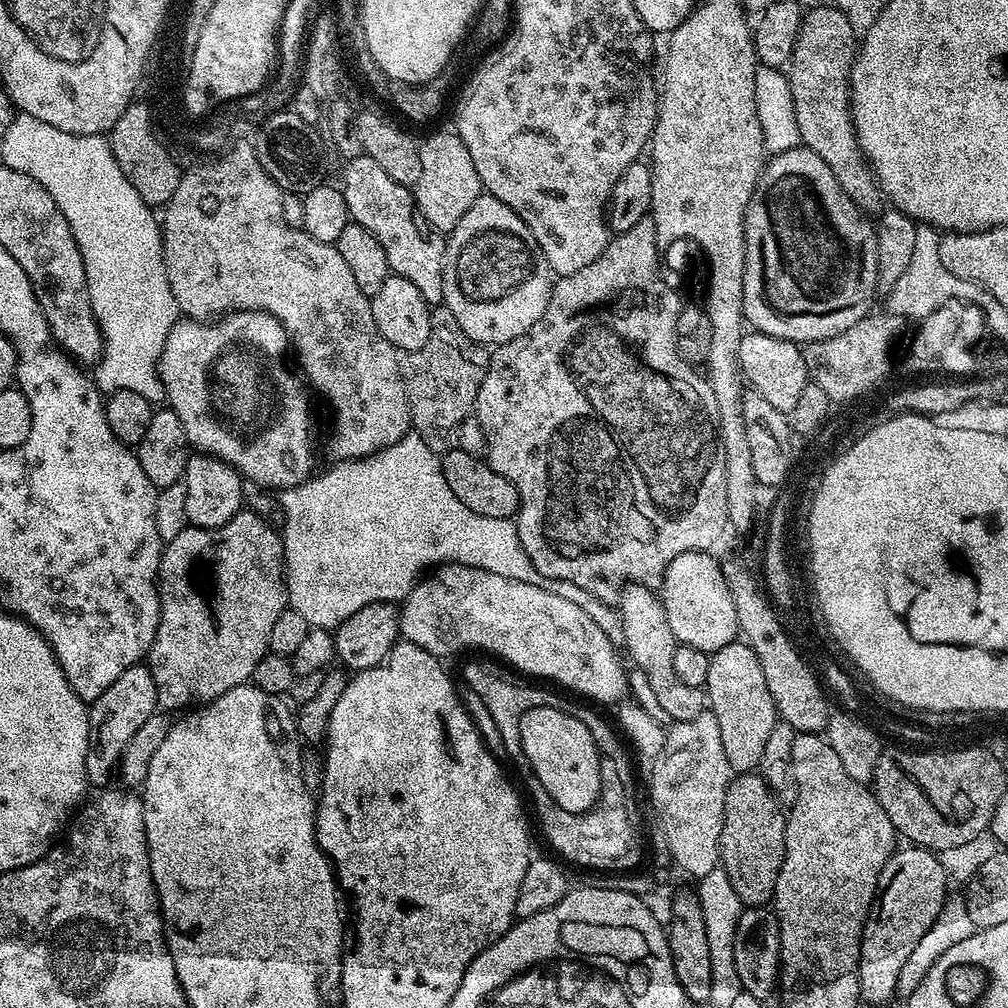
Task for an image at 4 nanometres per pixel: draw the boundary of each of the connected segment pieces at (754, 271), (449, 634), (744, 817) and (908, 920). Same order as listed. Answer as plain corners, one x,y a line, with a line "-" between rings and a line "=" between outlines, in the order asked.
799,146
773,155
764,165
760,173
754,194
750,198
750,206
744,219
744,277
742,278
742,302
744,303
744,319
755,331
770,334
774,338
789,340
801,346
814,342
822,342
826,338
834,338
842,334
842,330
850,330
854,322
873,311
872,299
878,296
878,242
873,221
858,210
856,203
838,186
838,178
830,174
830,166
818,158
810,149
=
446,564
414,585
399,614
400,636
431,656
445,658
463,648
485,648
525,672
525,677
545,676
561,684
556,685
561,689
569,688
564,689
569,693
581,692
589,696
584,697
589,701
597,700
592,701
597,705
615,705
629,695
625,661
622,656
620,661
617,645
606,638
598,622
582,606
574,606
574,602
550,594
550,590
530,586
530,582
502,578
502,574
490,574
490,570
=
755,771
733,775
726,790
724,821
720,835
720,864
734,886
741,905
759,908
775,897
778,870
784,861
785,809
=
901,847
886,862
878,878
878,891
868,910
868,921
864,923
860,943
860,998
865,1005
888,1004
894,1000
898,974
906,957
914,946
918,946
922,934
934,926
934,918
938,918
942,910
947,875
941,857
926,848

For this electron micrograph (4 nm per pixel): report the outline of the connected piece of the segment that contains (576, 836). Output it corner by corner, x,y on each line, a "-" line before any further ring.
607,758
600,761
600,796
588,812
567,812
562,810
550,798
544,796
540,788
530,798
530,804
536,807
536,816
540,819
540,828
548,839
548,844
557,852
557,857
565,856
572,864
581,864
584,870
632,870
640,860
640,840
636,837
636,828
632,825
632,816
628,813
628,796
624,793
625,777
614,762

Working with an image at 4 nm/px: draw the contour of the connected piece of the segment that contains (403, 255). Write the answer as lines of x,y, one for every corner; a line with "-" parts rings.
359,156
343,165
344,184
342,191
346,198
348,215
361,224
386,250
386,262
395,275
406,278
418,286
418,294
430,306
444,303
444,250
446,240
435,228
424,221
424,215
416,209
416,197
407,184
394,182
378,162
369,156

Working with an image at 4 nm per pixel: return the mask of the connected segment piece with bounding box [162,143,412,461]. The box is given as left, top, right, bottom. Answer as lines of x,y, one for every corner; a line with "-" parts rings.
251,143
240,144
237,148
229,147
220,157
221,160
208,158
205,164
196,164
185,171
173,197
167,202
162,212
162,235
164,237
164,265
170,282
170,290
174,294
174,302
181,313
190,320
211,321
230,312
268,312
288,331
294,354
300,358
300,364
308,374
309,380
320,390
321,394
332,403
332,441
328,448
336,455
337,461
361,460
363,456
372,456
383,448
394,446
403,436
409,435
412,428
412,411
408,405
404,369
398,350
378,330
372,313
372,301
369,296
358,290
358,281
352,271
346,267
342,254
338,254
335,244
318,242
318,238
310,238
303,228
295,228
286,223
282,214
282,189
276,185
274,178
262,170
262,162
258,162
256,149

